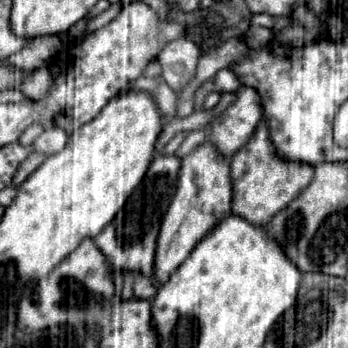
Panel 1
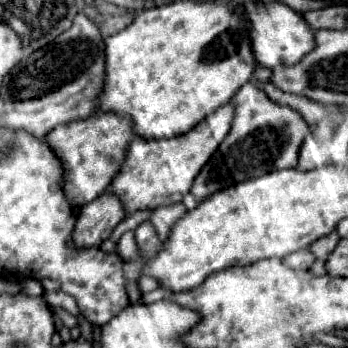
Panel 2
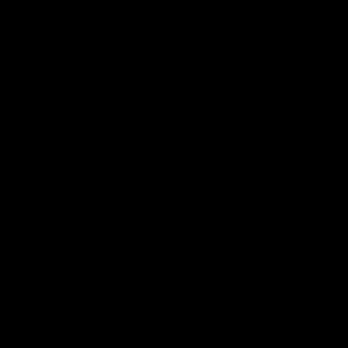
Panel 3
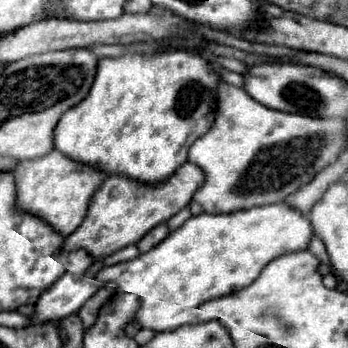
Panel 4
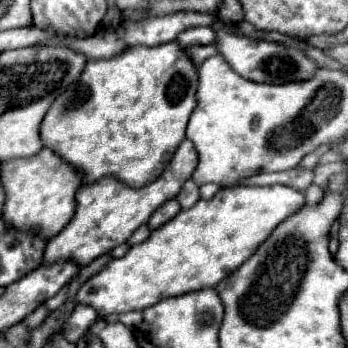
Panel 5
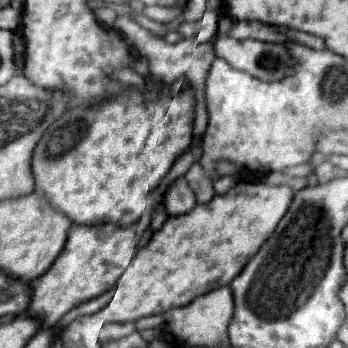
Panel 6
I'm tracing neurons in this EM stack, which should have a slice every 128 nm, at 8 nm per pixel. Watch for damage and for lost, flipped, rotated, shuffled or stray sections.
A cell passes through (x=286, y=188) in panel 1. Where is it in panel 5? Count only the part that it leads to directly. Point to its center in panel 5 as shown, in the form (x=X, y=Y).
(x=41, y=192)

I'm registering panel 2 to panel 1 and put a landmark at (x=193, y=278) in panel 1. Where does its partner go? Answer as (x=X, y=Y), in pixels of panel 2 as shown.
(x=215, y=80)

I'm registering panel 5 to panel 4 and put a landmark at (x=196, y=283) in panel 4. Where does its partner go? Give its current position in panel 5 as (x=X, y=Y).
(x=201, y=262)

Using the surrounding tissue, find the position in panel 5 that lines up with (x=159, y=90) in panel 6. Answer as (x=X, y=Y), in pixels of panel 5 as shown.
(x=160, y=65)

